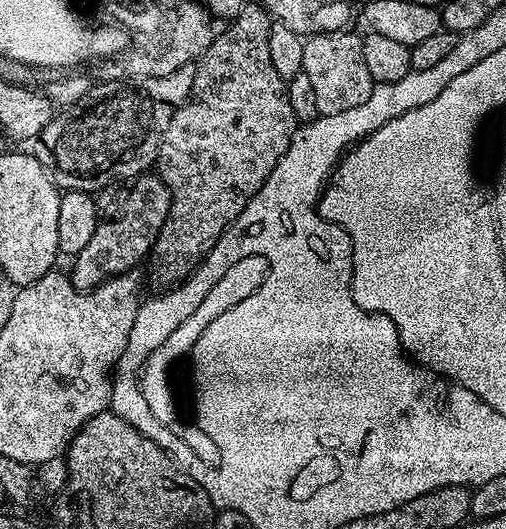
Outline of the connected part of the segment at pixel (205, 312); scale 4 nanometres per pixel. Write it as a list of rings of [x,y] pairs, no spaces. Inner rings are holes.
[[[264,255],[258,258],[246,258],[246,262],[238,262],[238,266],[234,266],[234,270],[230,270],[230,274],[226,274],[226,278],[222,278],[222,282],[218,282],[218,286],[214,286],[214,290],[208,291],[208,296],[204,296],[204,300],[196,307],[196,312],[192,312],[192,316],[188,316],[188,320],[183,320],[179,326],[168,336],[168,340],[164,340],[164,344],[160,344],[160,348],[156,348],[156,352],[152,352],[152,356],[148,356],[148,360],[142,365],[140,371],[140,385],[144,392],[144,404],[148,404],[148,408],[152,408],[152,416],[156,416],[156,420],[160,420],[160,424],[164,424],[164,428],[168,428],[180,440],[184,440],[184,444],[193,452],[195,459],[204,465],[213,467],[218,461],[218,449],[216,444],[212,444],[212,440],[203,432],[197,422],[182,419],[182,414],[178,411],[178,402],[174,399],[174,390],[170,387],[170,369],[181,360],[182,357],[189,355],[193,351],[196,340],[200,340],[200,335],[205,332],[212,320],[216,320],[223,312],[228,312],[228,308],[234,307],[234,302],[238,302],[238,298],[246,298],[246,294],[250,294],[250,290],[254,290],[254,286],[258,286],[258,282],[262,281],[262,274],[268,274],[270,265],[268,262],[262,262]]]

